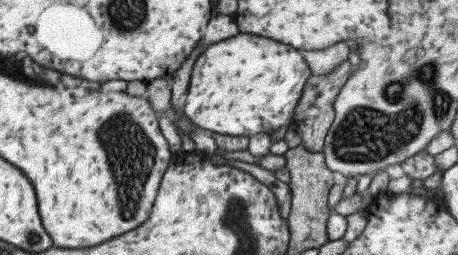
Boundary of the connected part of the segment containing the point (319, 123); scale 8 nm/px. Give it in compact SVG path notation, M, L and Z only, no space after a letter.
M345 60L331 74L312 75L307 80L296 111L294 111L294 121L291 123L295 124L296 130L301 135L302 142L299 146L306 147L313 153L323 151L327 132L335 117L334 103L336 97L352 74L351 69L353 69L353 65L351 65L349 60Z

